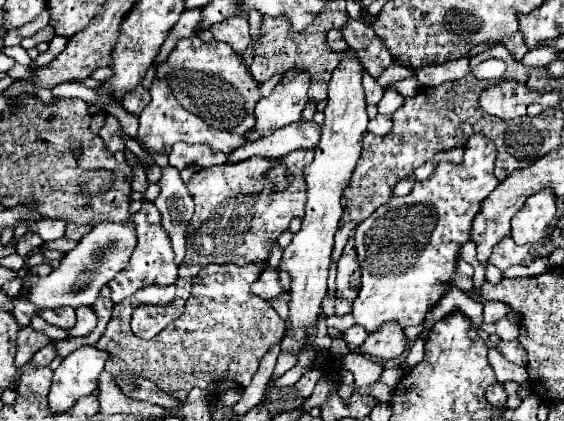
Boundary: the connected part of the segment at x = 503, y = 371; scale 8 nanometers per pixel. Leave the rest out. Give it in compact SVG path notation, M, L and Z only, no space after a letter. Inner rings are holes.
M491 348L491 350L489 350L489 362L491 362L493 370L495 370L497 380L503 382L503 384L515 380L515 382L521 386L521 384L525 384L525 382L529 380L525 366L517 366L517 364L505 360L503 354L501 354L497 348Z

